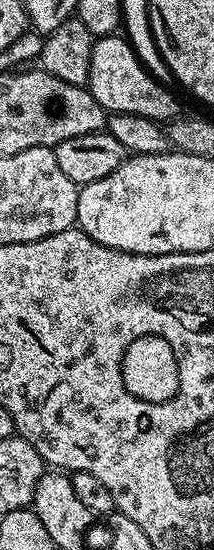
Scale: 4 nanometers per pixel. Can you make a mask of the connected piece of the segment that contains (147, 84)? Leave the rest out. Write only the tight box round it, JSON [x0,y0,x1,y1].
[88,35,179,123]

